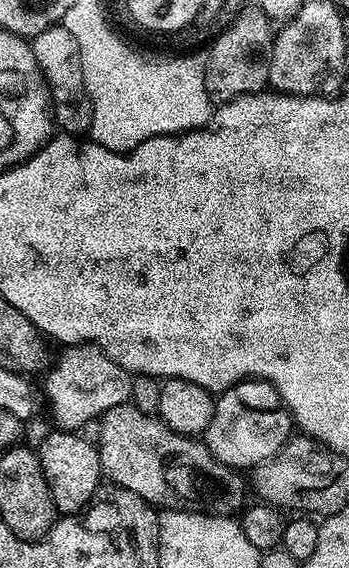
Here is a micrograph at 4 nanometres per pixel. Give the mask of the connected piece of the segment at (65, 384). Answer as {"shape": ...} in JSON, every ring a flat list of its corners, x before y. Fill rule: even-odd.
{"shape":[[91,343,68,345,47,368,44,379,44,395,48,398,48,411,57,428,79,432,88,422,99,420,110,409,129,402,132,395,133,376,118,365,101,347]]}

